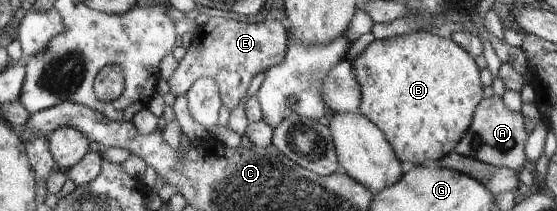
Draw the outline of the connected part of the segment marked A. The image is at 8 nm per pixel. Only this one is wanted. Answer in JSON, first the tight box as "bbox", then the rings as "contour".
{"bbox":[455,95,530,173],"contour":[[[494,95],[484,98],[474,111],[472,125],[456,144],[455,151],[464,157],[519,173],[530,165],[529,160],[526,159],[527,139],[528,131],[524,129],[524,117],[520,113],[508,111],[502,103],[502,97]]]}

